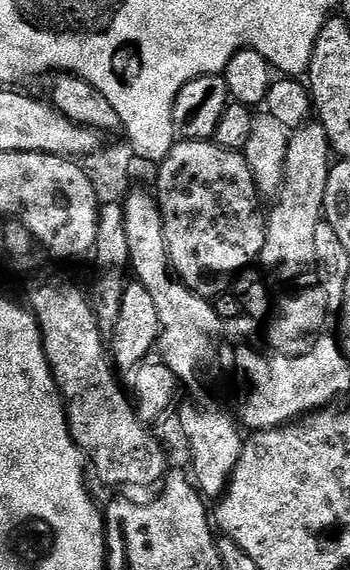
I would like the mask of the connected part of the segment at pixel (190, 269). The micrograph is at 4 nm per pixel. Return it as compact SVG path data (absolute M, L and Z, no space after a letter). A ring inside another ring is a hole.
M182 139L175 142L174 147L166 158L161 160L160 166L157 168L156 186L158 185L158 191L156 190L156 198L158 201L158 208L162 214L162 220L164 221L164 245L166 246L168 257L170 258L170 269L177 275L178 280L186 287L191 287L193 291L201 292L202 287L210 287L213 283L218 283L221 279L229 280L231 277L238 274L239 271L249 268L250 263L259 258L264 249L264 241L266 240L266 217L267 212L262 211L263 200L260 198L260 192L256 181L252 177L252 169L248 165L245 154L242 151L233 151L232 149L224 149L213 141L207 141L205 139Z

